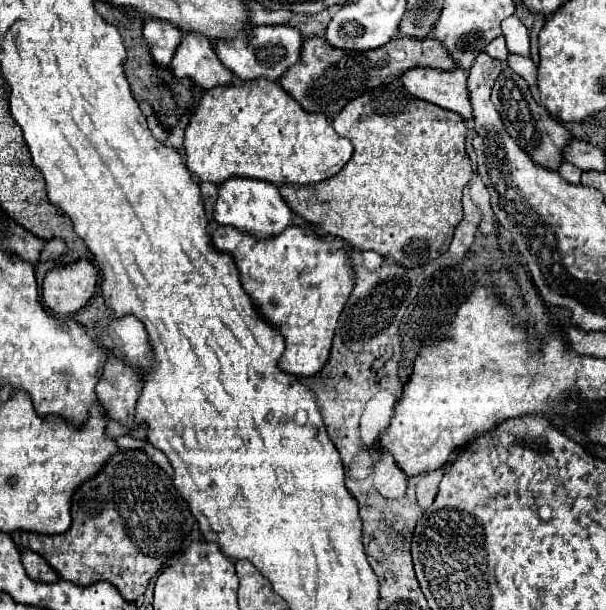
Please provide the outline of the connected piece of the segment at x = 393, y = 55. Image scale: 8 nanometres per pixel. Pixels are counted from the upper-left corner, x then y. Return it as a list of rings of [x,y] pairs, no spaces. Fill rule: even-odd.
[[[309,37],[301,43],[299,61],[281,75],[279,83],[305,111],[321,111],[329,119],[333,119],[349,101],[359,97],[361,93],[397,81],[403,71],[417,65],[441,71],[451,71],[457,67],[449,51],[437,39],[419,41],[413,37],[397,37],[373,51],[337,51],[335,47],[329,47],[323,37]]]

